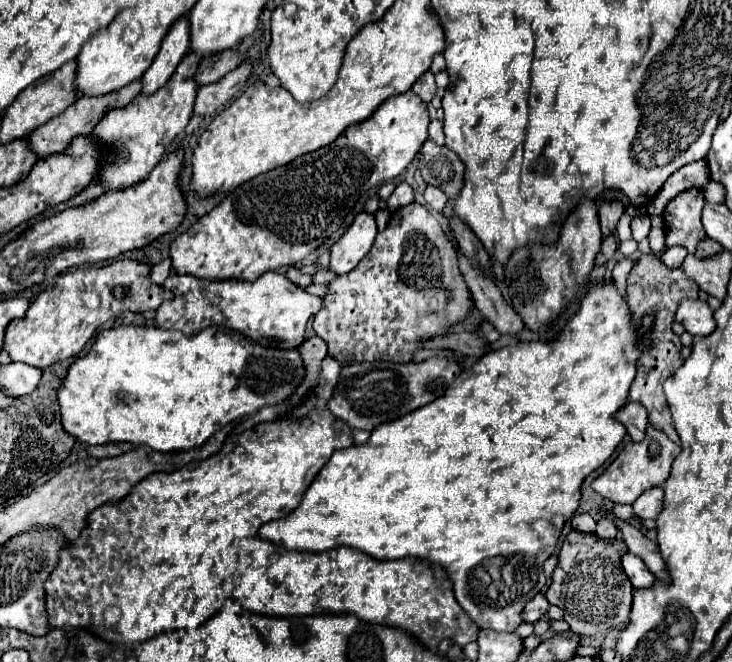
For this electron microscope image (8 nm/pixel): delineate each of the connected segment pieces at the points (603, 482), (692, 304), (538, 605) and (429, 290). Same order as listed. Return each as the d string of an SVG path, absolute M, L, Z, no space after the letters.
M648 425L644 439L640 443L630 441L628 445L624 445L620 455L612 461L612 465L590 485L594 491L598 491L604 499L612 503L634 503L638 495L642 495L642 491L662 485L666 481L672 461L678 457L678 453L680 453L680 447L674 441L670 441L664 431L658 431L656 427Z
M682 299L676 309L676 321L682 323L690 335L708 335L716 327L712 309L700 299Z
M538 593L522 611L524 623L536 623L542 615L546 615L546 609L548 609L548 601L542 593Z
M410 203L406 207L400 207L398 211L392 213L390 217L390 223L384 231L380 231L376 235L376 241L372 245L372 249L368 251L368 255L350 271L350 273L344 273L344 275L336 275L330 285L328 285L328 291L324 295L324 307L314 315L314 331L318 337L322 337L326 343L328 343L328 353L330 355L336 355L336 359L340 359L340 363L356 363L356 361L394 361L394 363L408 363L412 361L412 355L414 351L418 349L418 341L424 339L424 337L432 337L432 335L440 335L448 325L456 323L456 321L462 321L470 311L470 299L468 299L468 287L460 275L460 269L458 269L458 255L452 247L452 243L448 241L442 225L436 221L436 217L420 203Z

